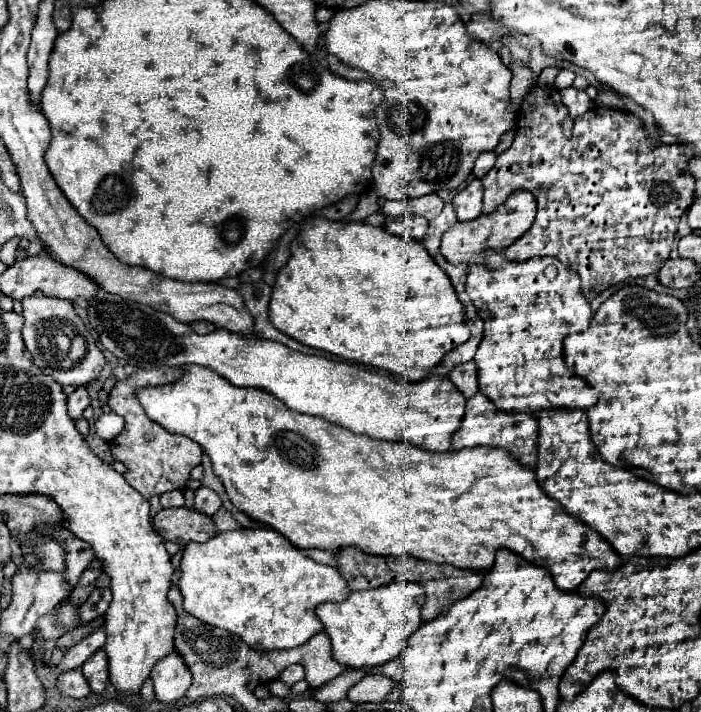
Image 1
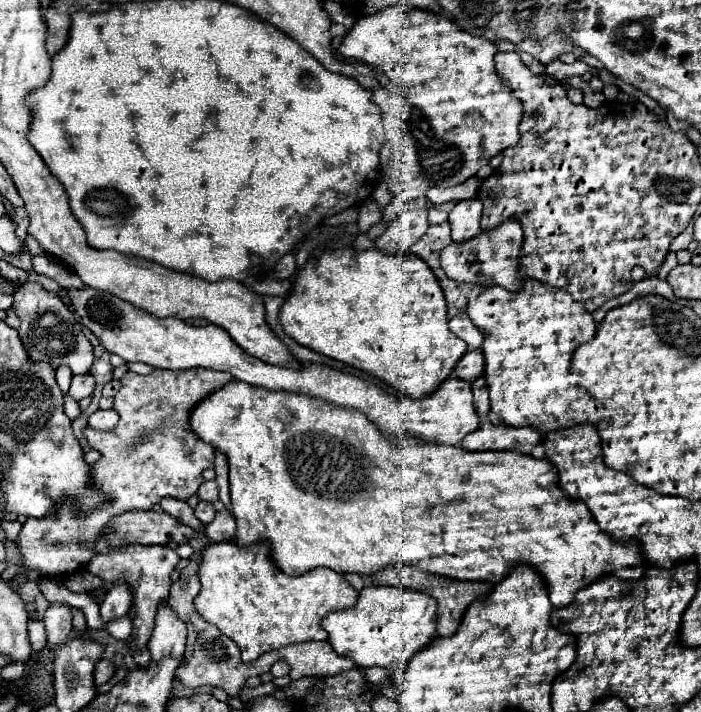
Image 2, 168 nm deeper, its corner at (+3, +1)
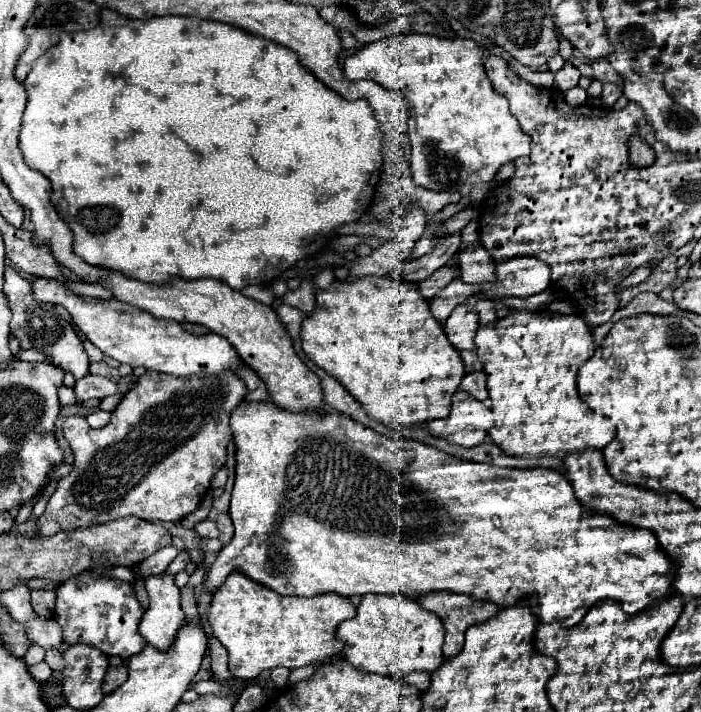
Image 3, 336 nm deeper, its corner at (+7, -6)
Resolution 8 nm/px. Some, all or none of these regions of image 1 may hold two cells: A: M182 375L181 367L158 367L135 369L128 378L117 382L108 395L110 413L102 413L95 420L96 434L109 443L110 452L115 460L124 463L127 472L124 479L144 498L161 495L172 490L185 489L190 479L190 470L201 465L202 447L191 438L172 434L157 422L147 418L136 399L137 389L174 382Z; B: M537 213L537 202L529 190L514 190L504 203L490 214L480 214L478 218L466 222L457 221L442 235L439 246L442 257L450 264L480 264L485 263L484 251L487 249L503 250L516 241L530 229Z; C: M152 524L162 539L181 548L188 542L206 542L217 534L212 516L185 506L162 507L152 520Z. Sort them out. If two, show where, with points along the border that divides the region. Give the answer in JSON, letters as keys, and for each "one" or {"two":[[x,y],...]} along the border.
{"A":{"two":[[112,411],[121,414],[124,417],[125,423],[123,429],[108,442]]},"B":"one","C":"one"}

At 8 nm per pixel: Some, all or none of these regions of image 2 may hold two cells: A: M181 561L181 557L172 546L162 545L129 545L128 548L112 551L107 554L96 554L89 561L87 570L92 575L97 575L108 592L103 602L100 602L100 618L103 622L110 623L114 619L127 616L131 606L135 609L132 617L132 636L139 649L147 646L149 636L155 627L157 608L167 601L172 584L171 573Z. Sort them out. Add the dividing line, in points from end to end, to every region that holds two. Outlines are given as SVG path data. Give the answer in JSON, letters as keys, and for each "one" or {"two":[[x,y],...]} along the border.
{"A":{"two":[[108,587],[119,579],[124,580],[130,586],[132,592],[132,605]]}}

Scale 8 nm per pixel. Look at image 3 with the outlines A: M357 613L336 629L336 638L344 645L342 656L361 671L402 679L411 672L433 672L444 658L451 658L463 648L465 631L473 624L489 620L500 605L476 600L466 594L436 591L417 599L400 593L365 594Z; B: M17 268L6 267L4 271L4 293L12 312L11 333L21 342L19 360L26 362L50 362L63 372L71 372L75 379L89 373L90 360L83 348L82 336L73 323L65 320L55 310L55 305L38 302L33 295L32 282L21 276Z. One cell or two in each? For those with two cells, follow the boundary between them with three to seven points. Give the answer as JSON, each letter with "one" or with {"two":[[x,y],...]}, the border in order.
{"A":{"two":[[416,599],[423,607],[433,611],[443,624],[444,635],[441,649],[444,657]]},"B":{"two":[[21,349],[31,347],[40,350],[51,362]]}}

